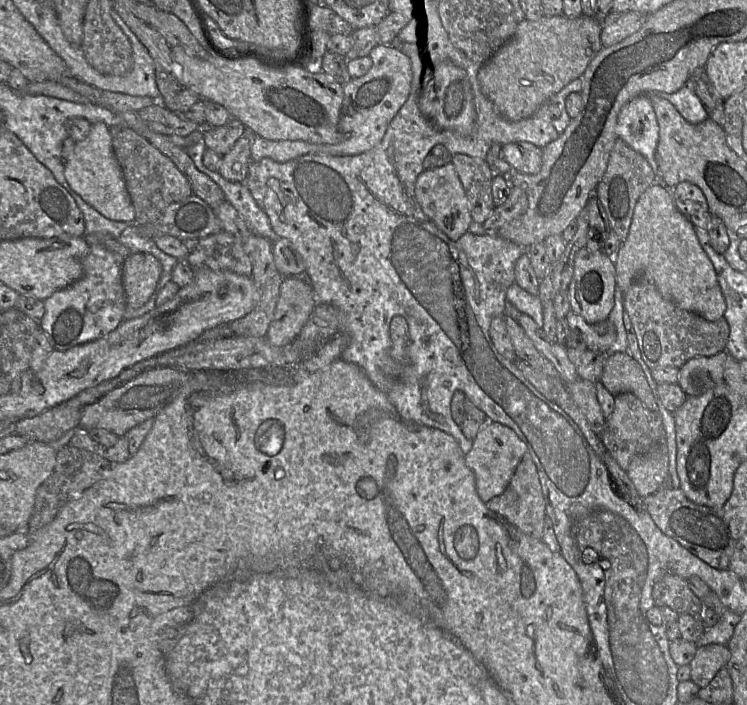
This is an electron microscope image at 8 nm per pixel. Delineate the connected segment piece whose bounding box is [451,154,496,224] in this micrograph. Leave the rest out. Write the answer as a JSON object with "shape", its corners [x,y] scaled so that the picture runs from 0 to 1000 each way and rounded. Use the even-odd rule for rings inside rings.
{"shape":[[[608,218],[604,231],[620,262],[633,313],[645,318],[664,294],[659,278],[659,258],[664,247],[651,227],[624,218]]]}

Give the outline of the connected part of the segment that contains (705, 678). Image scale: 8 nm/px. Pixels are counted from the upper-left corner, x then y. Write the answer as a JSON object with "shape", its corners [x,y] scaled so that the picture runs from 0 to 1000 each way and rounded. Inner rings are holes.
{"shape":[[[953,912],[934,919],[922,943],[925,965],[944,976],[967,948],[972,948],[976,935],[977,923],[972,915]]]}

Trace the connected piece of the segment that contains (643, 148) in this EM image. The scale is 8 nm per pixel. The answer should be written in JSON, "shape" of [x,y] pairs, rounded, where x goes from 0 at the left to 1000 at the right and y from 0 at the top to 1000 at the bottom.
{"shape":[[[867,135],[847,139],[834,150],[827,163],[825,189],[866,226],[882,251],[878,228],[882,179]]]}

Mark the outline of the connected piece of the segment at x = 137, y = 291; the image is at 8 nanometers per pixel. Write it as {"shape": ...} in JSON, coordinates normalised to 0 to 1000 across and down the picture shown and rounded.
{"shape":[[[177,357],[165,369],[163,403],[171,437],[183,438],[205,417],[217,377],[201,359]]]}

